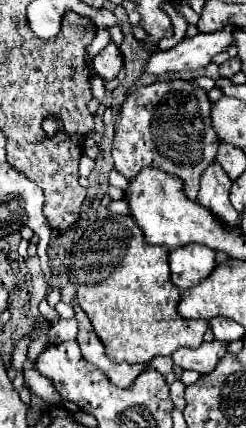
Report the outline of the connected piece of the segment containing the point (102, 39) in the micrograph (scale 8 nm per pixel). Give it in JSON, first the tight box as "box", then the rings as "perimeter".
{"box":[88,27,110,61],"perimeter":[[[100,27],[98,33],[96,33],[96,37],[94,37],[94,41],[88,45],[88,61],[90,61],[102,47],[106,47],[108,43],[110,43],[110,27]]]}

